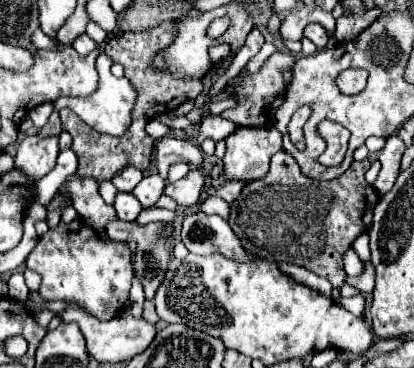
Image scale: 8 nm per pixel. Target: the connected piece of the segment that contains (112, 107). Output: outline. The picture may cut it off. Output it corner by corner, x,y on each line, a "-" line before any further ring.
100,54
96,60
96,70
100,74
100,84
98,90
88,96
88,98
58,98
54,102
54,110
62,110
62,108
70,108
76,116
80,116
90,128
104,132
104,134
112,134
112,136
122,136
128,126
130,126
130,114
134,108
134,100
136,100
136,88
128,82
128,78
116,78
110,72
112,60
106,54

